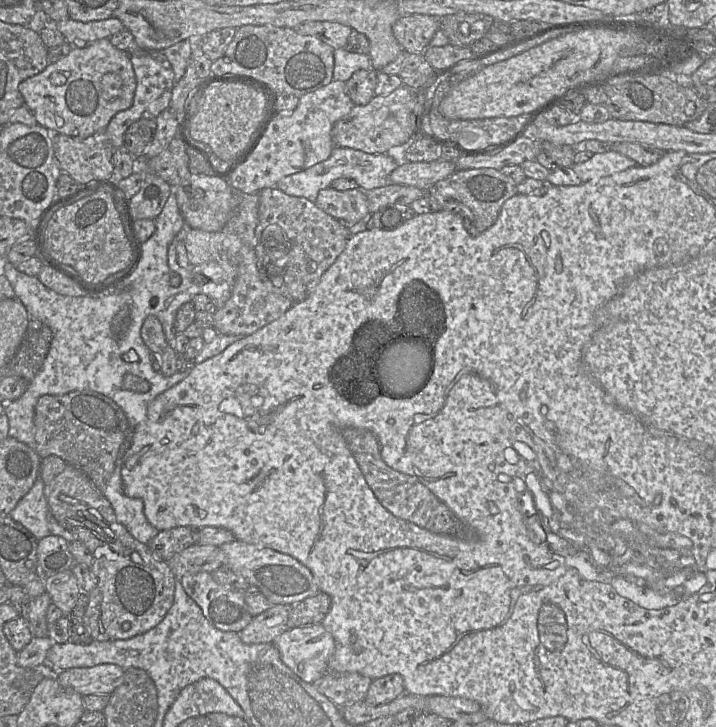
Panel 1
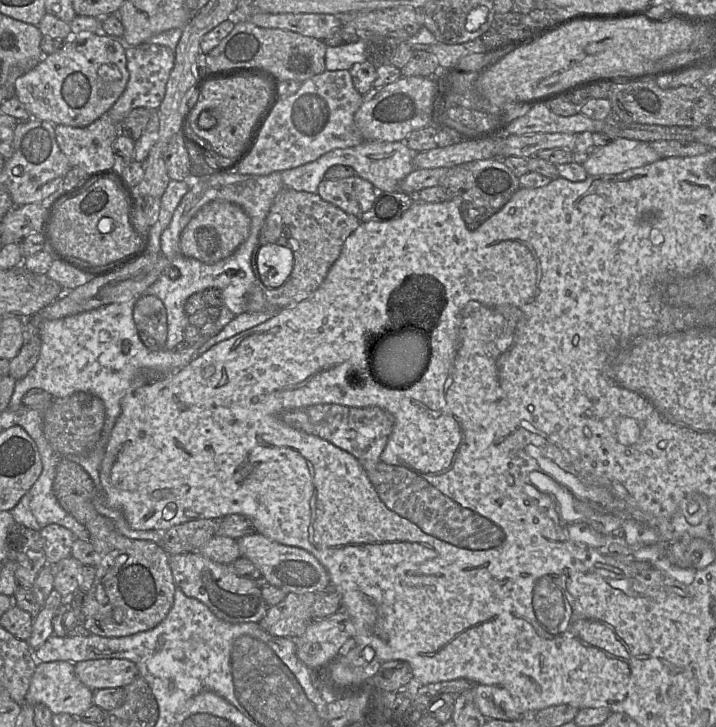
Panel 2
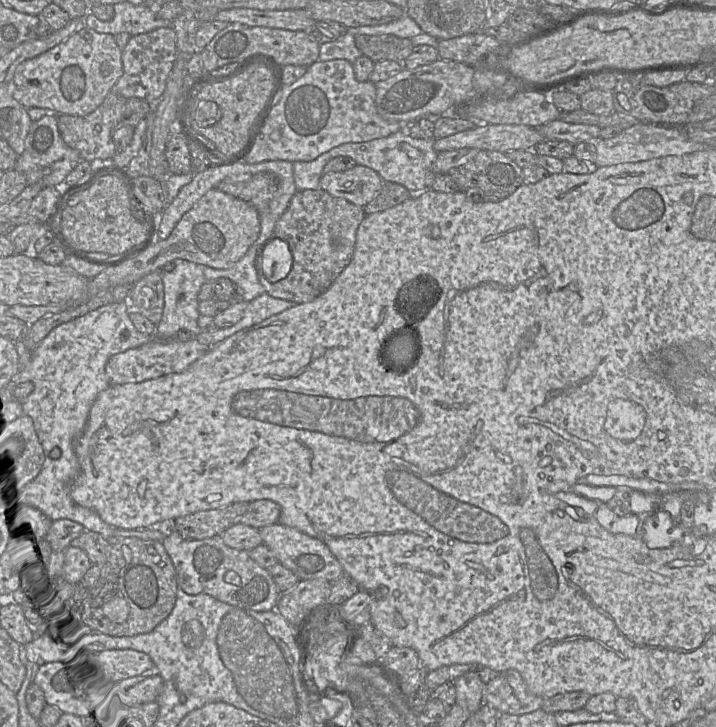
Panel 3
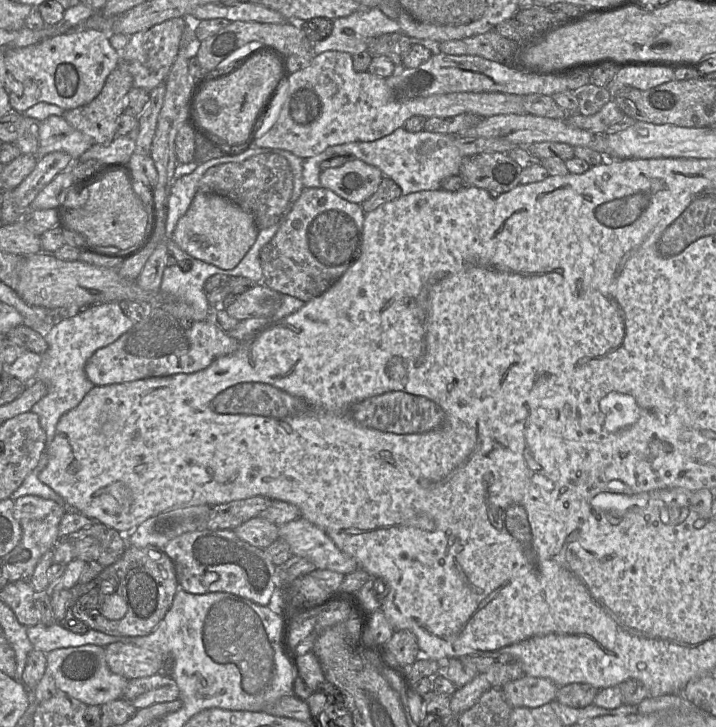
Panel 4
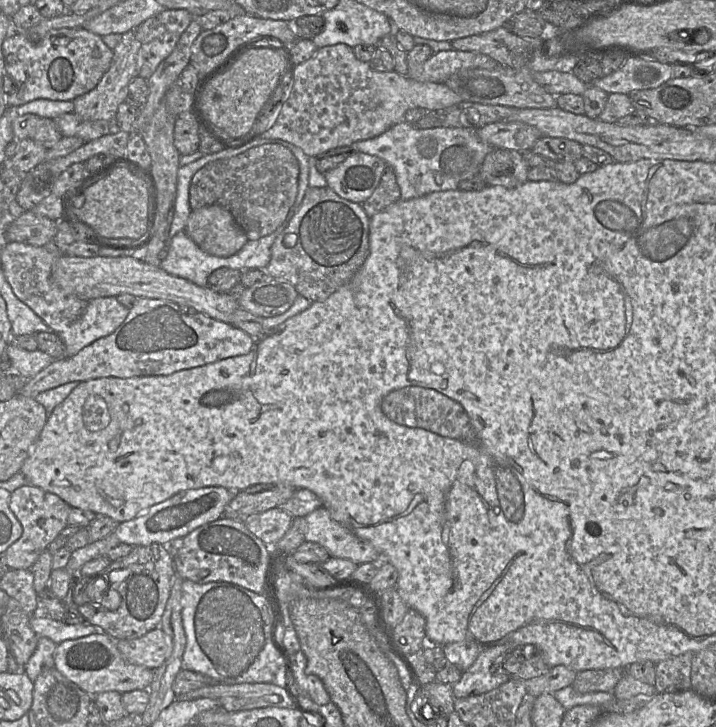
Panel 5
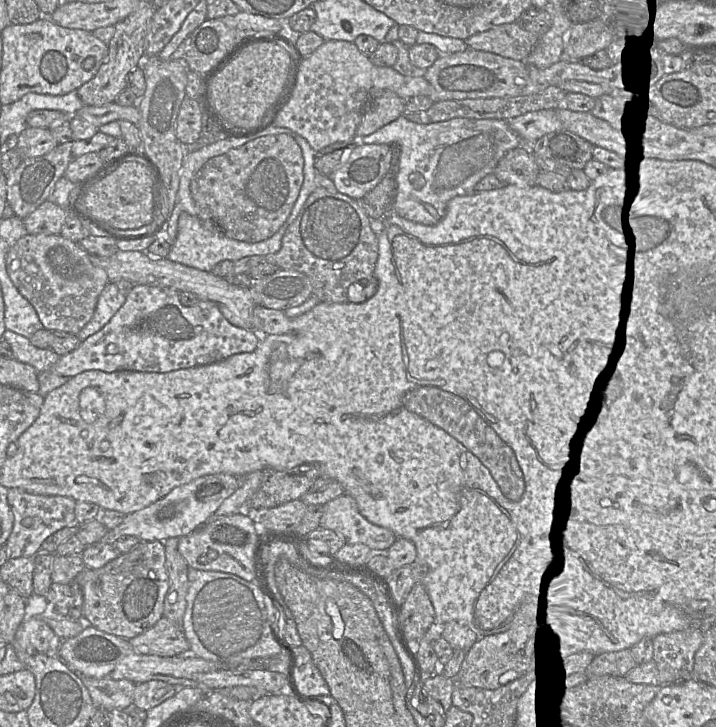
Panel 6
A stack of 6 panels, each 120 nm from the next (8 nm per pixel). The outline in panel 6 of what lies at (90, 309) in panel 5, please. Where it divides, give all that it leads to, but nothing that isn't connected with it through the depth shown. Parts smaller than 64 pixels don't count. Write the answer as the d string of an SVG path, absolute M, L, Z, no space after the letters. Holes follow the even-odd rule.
M108 282L104 287L103 291L101 292L96 308L91 320L76 334L80 341L85 340L89 336L93 335L94 333L101 330L115 315L115 313L120 309L120 307L124 304L126 300L126 296L122 294L115 282Z

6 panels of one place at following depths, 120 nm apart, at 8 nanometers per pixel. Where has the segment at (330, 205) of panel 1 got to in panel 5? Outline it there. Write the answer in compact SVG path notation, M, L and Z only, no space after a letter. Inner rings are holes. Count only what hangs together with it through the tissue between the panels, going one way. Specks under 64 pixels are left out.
M354 152L344 162L325 173L328 186L340 197L363 204L375 191L387 168L384 160Z

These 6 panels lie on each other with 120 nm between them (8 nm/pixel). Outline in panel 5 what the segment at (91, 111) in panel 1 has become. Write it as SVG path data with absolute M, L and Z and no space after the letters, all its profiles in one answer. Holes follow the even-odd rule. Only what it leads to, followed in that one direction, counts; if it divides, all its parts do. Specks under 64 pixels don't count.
M61 28L49 31L40 41L31 41L22 31L13 31L2 43L4 72L13 79L14 87L5 93L10 107L21 106L36 99L73 101L80 95L92 90L109 69L113 50L99 36L85 28Z

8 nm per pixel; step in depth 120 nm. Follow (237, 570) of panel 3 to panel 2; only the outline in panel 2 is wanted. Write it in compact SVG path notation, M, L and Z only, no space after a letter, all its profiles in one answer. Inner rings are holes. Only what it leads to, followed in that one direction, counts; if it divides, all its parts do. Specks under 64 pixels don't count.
M199 552L169 556L169 564L177 588L205 604L219 619L231 623L256 622L264 618L268 605L262 597L262 582L237 575L229 565L216 563Z

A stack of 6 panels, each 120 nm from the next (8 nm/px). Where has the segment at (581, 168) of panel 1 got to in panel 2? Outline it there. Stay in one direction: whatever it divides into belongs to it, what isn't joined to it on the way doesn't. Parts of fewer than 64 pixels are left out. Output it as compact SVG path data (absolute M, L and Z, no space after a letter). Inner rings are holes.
M621 137L613 140L605 146L593 147L590 157L584 162L584 164L582 164L582 166L590 176L620 174L629 169L639 168L653 163L659 159L662 158L648 143Z

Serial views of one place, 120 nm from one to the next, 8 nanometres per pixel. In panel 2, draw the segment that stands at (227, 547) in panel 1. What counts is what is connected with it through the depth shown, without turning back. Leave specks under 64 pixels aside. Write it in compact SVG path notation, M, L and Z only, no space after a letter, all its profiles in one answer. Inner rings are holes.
M254 532L236 539L241 557L249 559L260 571L261 582L276 586L286 593L316 593L330 584L330 576L322 563L310 552L280 544Z

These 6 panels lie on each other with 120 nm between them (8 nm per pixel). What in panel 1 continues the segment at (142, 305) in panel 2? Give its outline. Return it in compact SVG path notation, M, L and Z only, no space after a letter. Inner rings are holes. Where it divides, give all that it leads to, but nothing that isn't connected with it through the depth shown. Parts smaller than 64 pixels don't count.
M148 316L140 329L141 338L150 351L150 355L158 358L160 372L163 376L171 376L177 370L177 354L167 341L162 324L156 316Z

